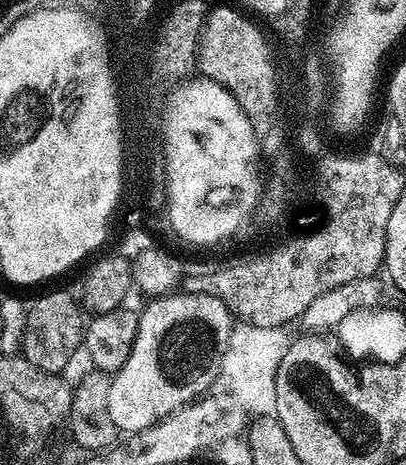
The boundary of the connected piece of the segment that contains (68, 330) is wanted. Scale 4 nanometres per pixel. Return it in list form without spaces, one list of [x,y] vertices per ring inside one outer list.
[[[52,290],[36,298],[27,307],[22,355],[34,368],[49,375],[59,375],[68,366],[68,361],[81,349],[86,325],[82,306],[64,290]]]

